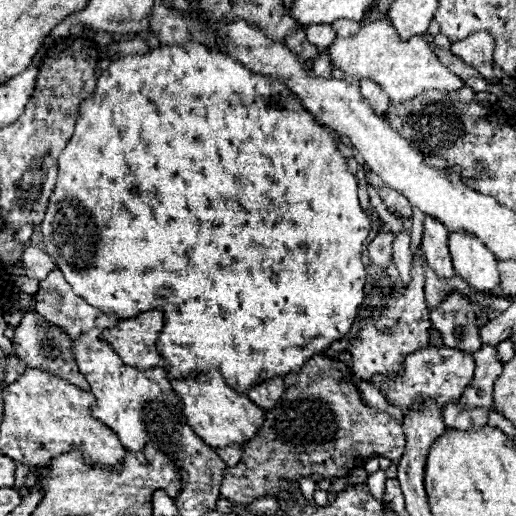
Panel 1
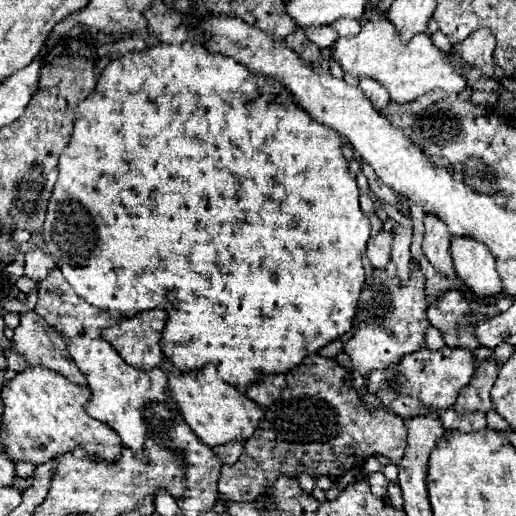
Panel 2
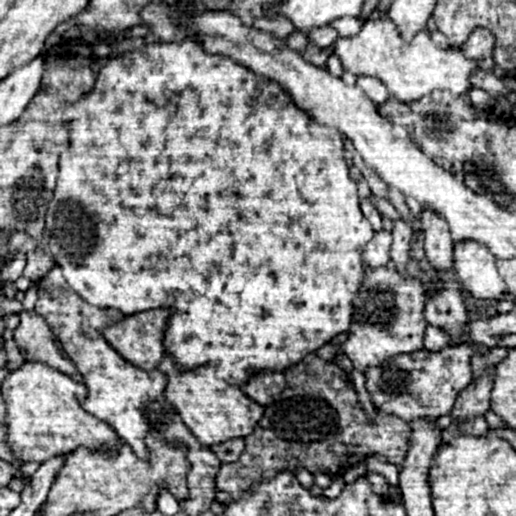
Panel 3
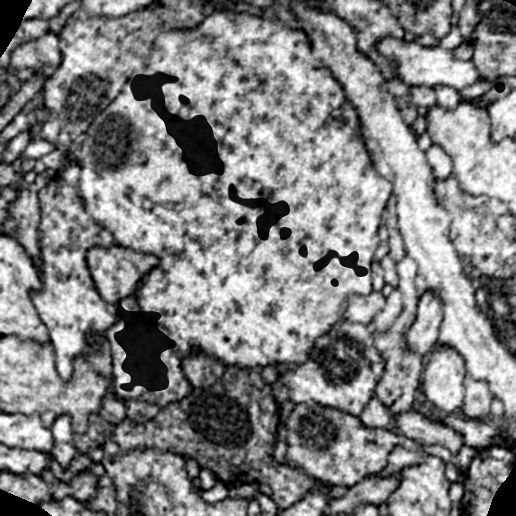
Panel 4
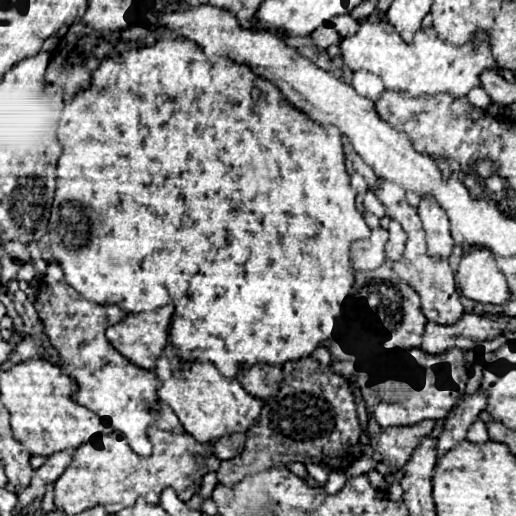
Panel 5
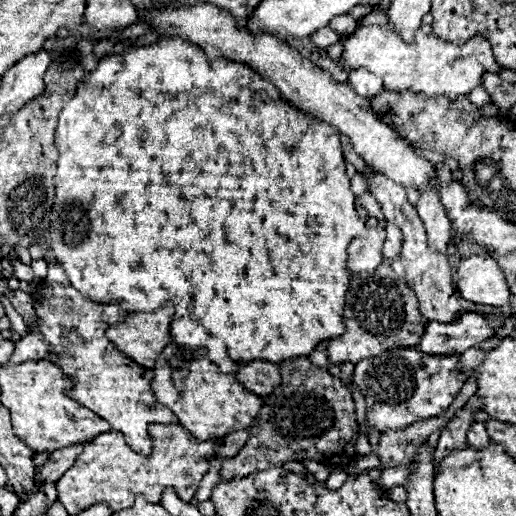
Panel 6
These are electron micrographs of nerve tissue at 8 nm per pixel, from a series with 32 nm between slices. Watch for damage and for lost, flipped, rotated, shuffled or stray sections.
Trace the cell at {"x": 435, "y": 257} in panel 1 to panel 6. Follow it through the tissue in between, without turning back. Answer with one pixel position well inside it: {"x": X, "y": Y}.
{"x": 433, "y": 214}

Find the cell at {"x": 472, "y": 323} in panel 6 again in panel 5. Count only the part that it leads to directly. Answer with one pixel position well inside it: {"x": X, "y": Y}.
{"x": 469, "y": 330}

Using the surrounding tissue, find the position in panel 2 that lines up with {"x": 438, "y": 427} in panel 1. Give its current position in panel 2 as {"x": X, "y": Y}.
{"x": 438, "y": 427}

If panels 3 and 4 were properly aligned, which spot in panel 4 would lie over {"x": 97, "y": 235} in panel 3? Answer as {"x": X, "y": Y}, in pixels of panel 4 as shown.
{"x": 128, "y": 160}

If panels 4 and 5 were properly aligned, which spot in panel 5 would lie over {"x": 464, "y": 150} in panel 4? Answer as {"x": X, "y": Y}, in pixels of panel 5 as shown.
{"x": 386, "y": 64}

